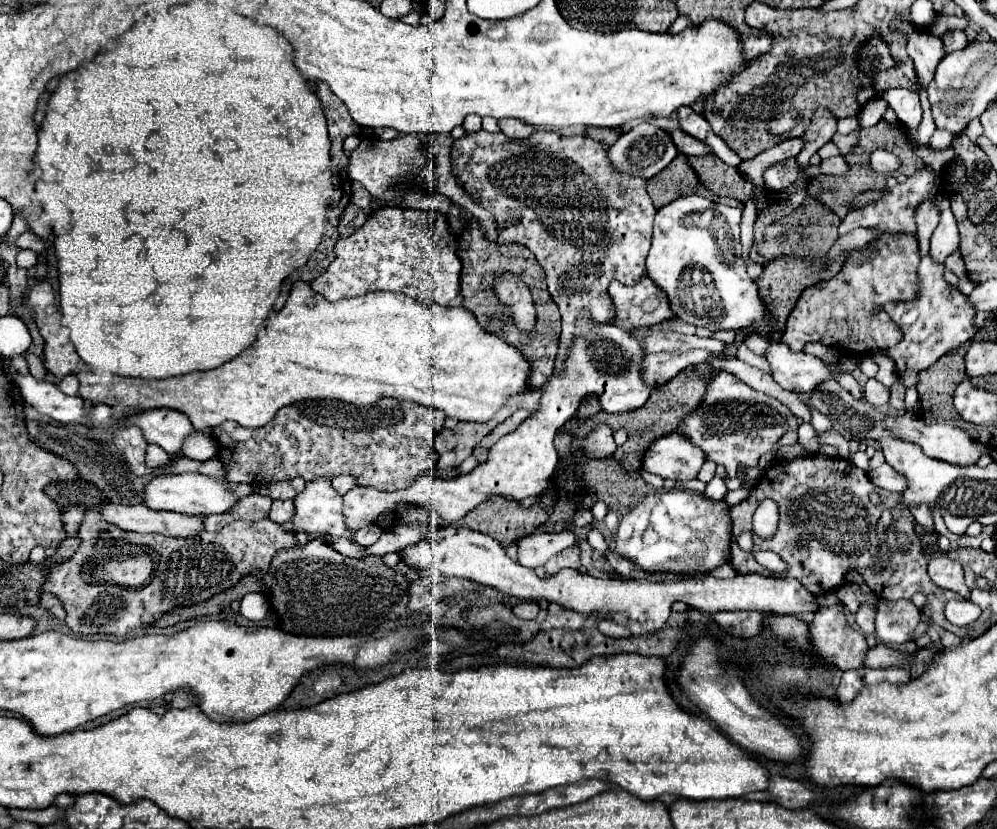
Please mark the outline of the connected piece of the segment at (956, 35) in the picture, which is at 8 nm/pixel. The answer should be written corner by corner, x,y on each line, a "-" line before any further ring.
947,31
947,33
941,37
941,41
943,41
943,51
945,51
945,55
963,49
963,47
969,43
963,31

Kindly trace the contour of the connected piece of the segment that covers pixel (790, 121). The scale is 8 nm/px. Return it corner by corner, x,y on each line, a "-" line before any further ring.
795,111
781,113
781,115
777,115
777,117
771,121
771,125
769,125
769,131
771,131
771,133
775,133
775,135
789,133
789,129
791,129
791,127
797,123
797,119
799,119
799,115
797,115

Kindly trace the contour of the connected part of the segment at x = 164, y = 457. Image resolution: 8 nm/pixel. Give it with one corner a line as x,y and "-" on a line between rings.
157,445
147,447
147,467
151,467
151,469
165,467
165,465
169,465
169,461
171,461
171,457
163,449
159,449

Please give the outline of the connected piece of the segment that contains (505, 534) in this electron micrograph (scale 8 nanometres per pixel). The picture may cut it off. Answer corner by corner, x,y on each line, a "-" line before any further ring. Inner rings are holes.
493,495
487,501
483,501
479,507
475,507
471,513
467,513
459,521
459,525
485,531
501,545
517,545
519,539
533,533
547,519
549,515
541,507
541,503
529,509
521,509
515,499
509,501
503,495
-
473,519
479,519
479,521
473,521

